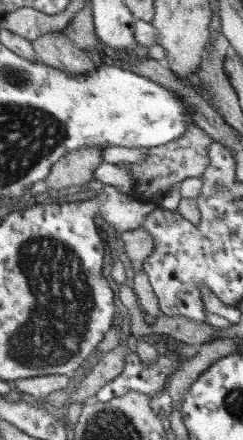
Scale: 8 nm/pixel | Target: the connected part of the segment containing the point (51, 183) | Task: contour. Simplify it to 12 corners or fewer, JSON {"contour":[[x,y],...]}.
{"contour":[[104,147],[68,151],[48,188],[83,188],[104,164]]}

